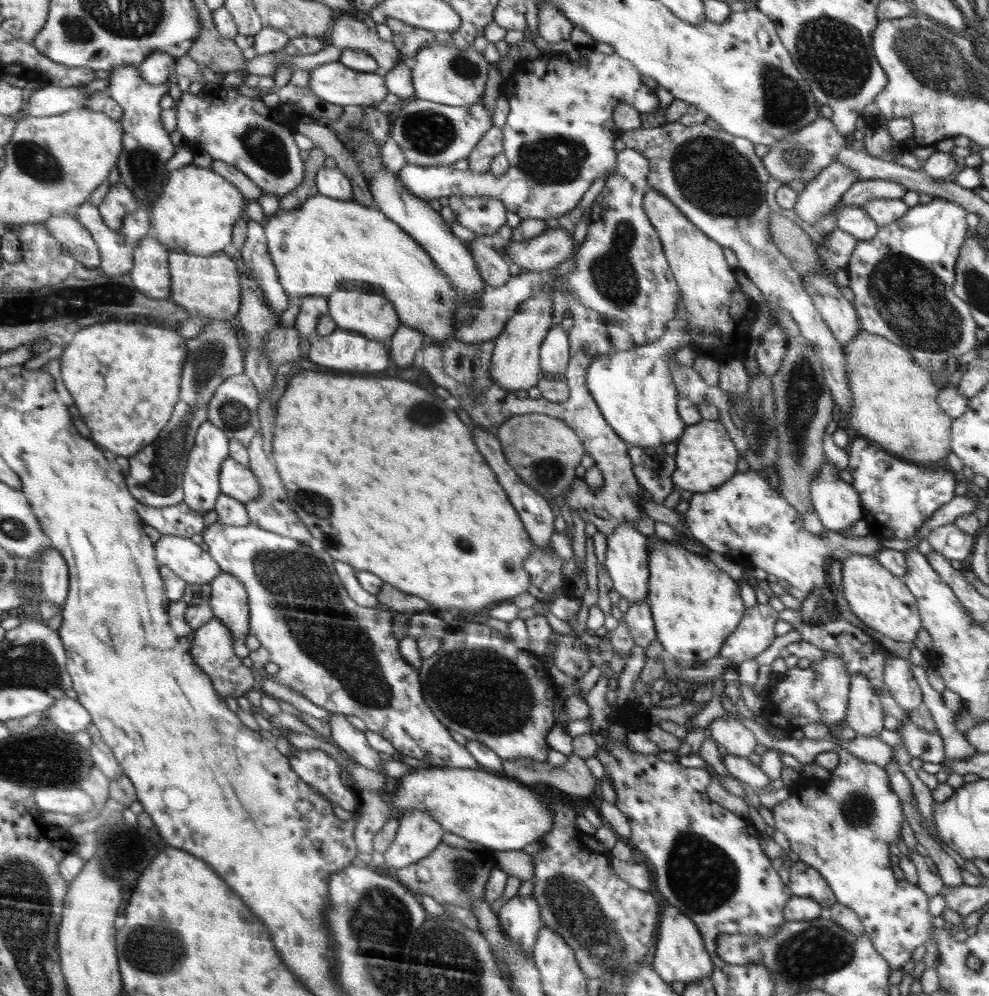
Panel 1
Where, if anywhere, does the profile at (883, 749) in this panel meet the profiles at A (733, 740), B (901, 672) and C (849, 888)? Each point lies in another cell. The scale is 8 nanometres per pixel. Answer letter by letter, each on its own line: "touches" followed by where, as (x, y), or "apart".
A: apart
B: apart
C: touches (855, 755)

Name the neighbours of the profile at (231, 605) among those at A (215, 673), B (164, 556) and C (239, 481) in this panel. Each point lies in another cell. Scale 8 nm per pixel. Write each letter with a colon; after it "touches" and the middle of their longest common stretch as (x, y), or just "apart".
A: touches (229, 631)
B: touches (216, 576)
C: apart

